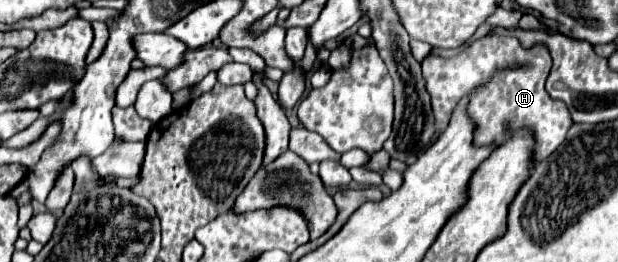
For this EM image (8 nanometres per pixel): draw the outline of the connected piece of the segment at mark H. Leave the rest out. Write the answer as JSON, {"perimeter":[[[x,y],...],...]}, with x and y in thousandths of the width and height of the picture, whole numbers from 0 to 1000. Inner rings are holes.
{"perimeter":[[[785,137],[778,153],[769,153],[749,206],[733,214],[733,221],[717,221],[707,206],[691,214],[684,237],[684,290],[691,305],[691,344],[697,359],[697,397],[701,397],[701,435],[704,435],[704,489],[707,504],[717,504],[720,481],[727,473],[730,427],[739,405],[739,389],[749,366],[759,366],[759,443],[769,458],[772,496],[769,496],[769,550],[814,550],[837,489],[862,489],[866,504],[866,611],[875,618],[882,603],[888,603],[898,573],[901,550],[911,550],[917,496],[927,481],[921,420],[914,412],[911,389],[888,374],[888,359],[882,351],[882,298],[888,282],[888,244],[892,244],[892,214],[882,191],[882,176],[862,176],[856,191],[843,183],[843,168],[833,145],[824,137]],[[824,244],[846,244],[846,260],[840,267],[817,267],[824,260]]]}

